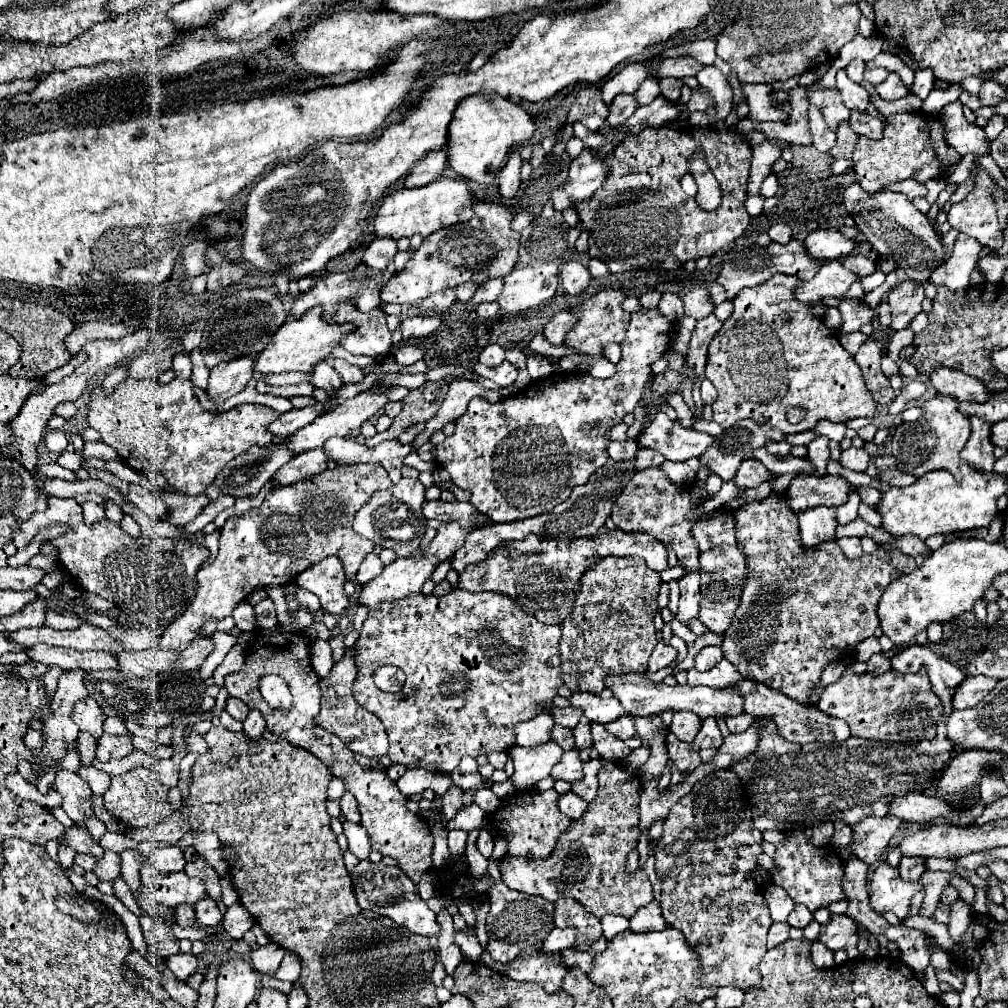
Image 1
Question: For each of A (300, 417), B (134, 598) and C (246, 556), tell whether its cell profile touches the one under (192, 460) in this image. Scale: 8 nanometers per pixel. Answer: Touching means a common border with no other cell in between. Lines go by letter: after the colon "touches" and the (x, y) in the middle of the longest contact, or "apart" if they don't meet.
A: touches (270, 423)
B: apart
C: apart

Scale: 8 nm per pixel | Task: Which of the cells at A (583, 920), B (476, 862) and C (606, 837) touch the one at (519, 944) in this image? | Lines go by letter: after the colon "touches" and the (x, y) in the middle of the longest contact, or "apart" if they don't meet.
A: touches (553, 915)
B: touches (487, 867)
C: touches (520, 891)

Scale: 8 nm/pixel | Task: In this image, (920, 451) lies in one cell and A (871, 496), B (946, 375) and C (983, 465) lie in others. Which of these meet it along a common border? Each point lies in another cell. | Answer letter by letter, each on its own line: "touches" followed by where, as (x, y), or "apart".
A: apart
B: touches (947, 395)
C: touches (967, 438)

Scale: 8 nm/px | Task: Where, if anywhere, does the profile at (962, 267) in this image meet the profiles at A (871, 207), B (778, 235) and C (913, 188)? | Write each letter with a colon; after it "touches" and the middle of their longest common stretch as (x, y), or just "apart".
A: touches (933, 270)
B: apart
C: apart

